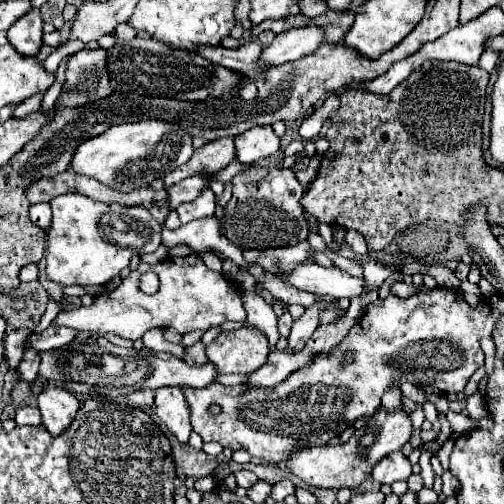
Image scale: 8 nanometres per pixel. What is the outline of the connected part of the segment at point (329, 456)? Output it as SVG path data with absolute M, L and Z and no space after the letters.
M379 407L369 421L353 433L347 443L341 445L323 445L323 447L307 447L293 453L287 459L287 471L303 479L307 485L313 487L327 487L327 489L341 489L359 487L373 471L373 467L393 451L401 451L401 447L411 439L413 433L411 413L405 409L385 409Z

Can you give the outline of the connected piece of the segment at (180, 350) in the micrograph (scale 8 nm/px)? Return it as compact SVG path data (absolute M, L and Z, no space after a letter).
M154 328L147 331L142 337L144 347L158 351L169 352L180 359L185 356L185 348L182 345L174 345L168 342L163 336L163 330Z

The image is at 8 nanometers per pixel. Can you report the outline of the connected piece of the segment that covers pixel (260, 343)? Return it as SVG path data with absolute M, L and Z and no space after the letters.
M245 325L239 331L221 333L205 353L219 373L251 373L267 361L269 343L259 329Z

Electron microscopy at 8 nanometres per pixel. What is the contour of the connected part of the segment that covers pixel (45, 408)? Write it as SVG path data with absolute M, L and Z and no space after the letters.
M45 387L37 395L37 407L43 417L43 425L51 435L61 435L69 423L73 421L79 401L73 393L65 391L63 387Z

